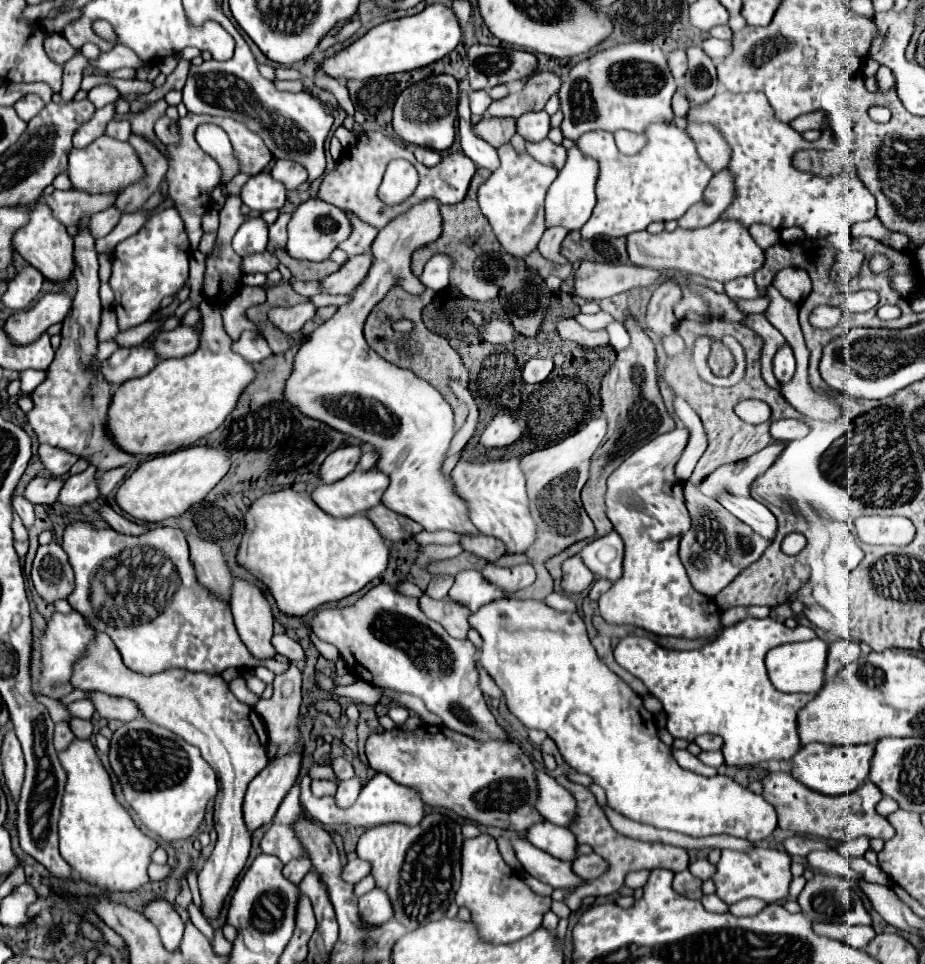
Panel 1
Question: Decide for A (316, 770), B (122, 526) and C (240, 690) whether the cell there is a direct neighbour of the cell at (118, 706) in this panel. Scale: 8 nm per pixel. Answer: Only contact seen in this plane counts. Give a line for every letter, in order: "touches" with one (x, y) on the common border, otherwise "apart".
A: apart
B: apart
C: apart

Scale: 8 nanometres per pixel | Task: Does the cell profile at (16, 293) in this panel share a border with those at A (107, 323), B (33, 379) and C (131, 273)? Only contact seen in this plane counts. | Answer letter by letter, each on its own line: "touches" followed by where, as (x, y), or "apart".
A: apart
B: apart
C: apart

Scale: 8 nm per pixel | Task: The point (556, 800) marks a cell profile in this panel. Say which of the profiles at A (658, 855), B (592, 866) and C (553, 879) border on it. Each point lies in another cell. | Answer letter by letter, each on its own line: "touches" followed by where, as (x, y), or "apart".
A: touches (571, 795)
B: apart
C: apart

